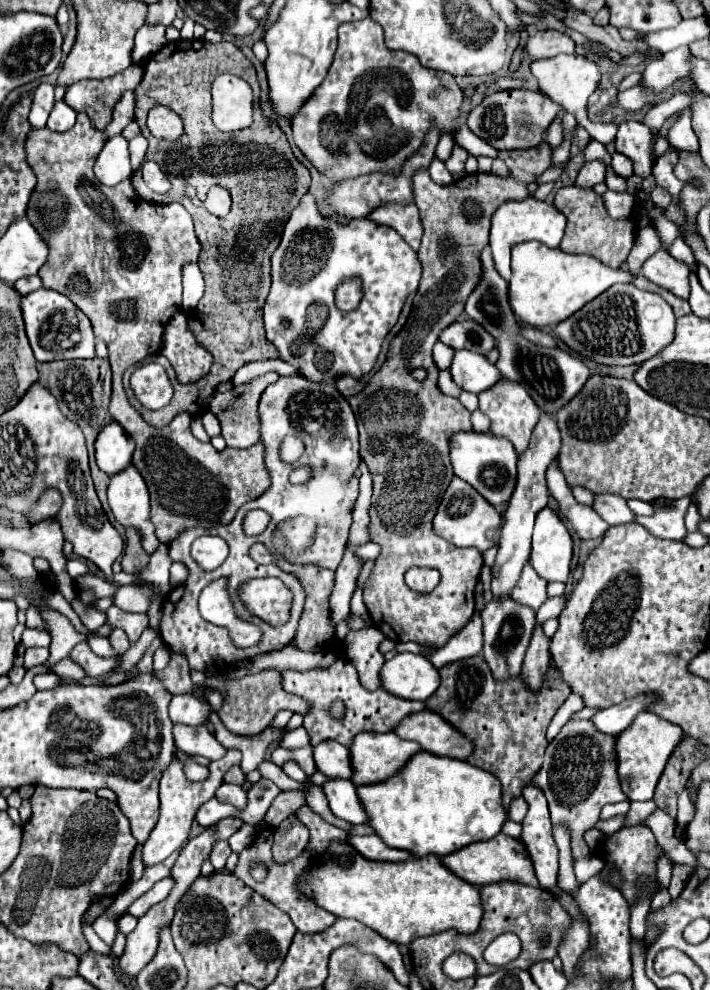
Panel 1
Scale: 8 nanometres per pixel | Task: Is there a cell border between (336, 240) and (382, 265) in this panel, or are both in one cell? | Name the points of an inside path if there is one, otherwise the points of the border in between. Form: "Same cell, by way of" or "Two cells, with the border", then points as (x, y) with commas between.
Same cell, by way of (378, 252)

